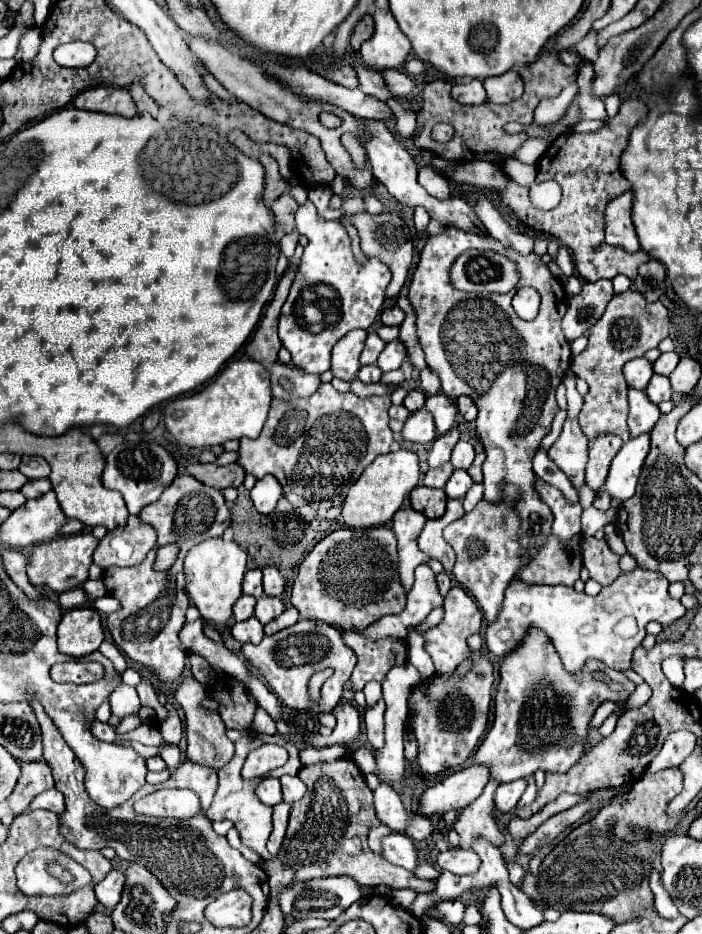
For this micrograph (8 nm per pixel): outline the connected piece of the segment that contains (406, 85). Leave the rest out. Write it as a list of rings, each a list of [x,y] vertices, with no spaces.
[[[393,68],[393,70],[385,70],[385,72],[381,72],[381,74],[383,74],[385,86],[391,90],[391,94],[405,98],[405,96],[409,96],[409,92],[413,90],[413,80],[411,80],[405,72]]]

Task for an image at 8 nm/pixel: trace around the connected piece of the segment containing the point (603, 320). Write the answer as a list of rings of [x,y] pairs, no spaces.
[[[637,290],[615,294],[607,304],[603,316],[595,322],[589,334],[587,348],[571,358],[571,370],[589,384],[585,404],[579,412],[583,434],[595,440],[601,434],[615,434],[623,442],[629,440],[627,430],[627,382],[623,378],[623,366],[655,348],[669,336],[669,314],[661,302],[647,302]]]

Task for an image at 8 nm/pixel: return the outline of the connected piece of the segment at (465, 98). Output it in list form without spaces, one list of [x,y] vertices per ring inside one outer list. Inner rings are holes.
[[[471,80],[467,84],[455,84],[453,86],[453,98],[461,104],[481,104],[487,100],[485,88],[481,80]]]

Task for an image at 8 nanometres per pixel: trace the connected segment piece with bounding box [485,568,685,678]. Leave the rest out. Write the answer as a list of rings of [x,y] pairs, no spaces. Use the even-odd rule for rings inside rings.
[[[635,568],[631,572],[621,574],[613,584],[601,588],[601,592],[597,596],[587,596],[585,592],[577,592],[575,588],[567,588],[567,586],[543,586],[543,584],[525,584],[519,578],[513,578],[505,590],[505,598],[503,598],[503,606],[495,618],[495,622],[491,622],[487,626],[485,632],[485,646],[491,654],[505,658],[509,652],[517,650],[521,646],[521,642],[527,636],[527,630],[541,630],[543,634],[547,634],[547,638],[551,640],[551,644],[555,646],[565,670],[577,678],[585,666],[587,660],[599,660],[609,668],[615,668],[619,672],[631,670],[631,654],[633,650],[643,642],[645,638],[645,626],[649,622],[675,622],[685,614],[685,608],[679,600],[671,598],[669,592],[669,582],[665,576],[651,572],[651,570],[641,570]]]

